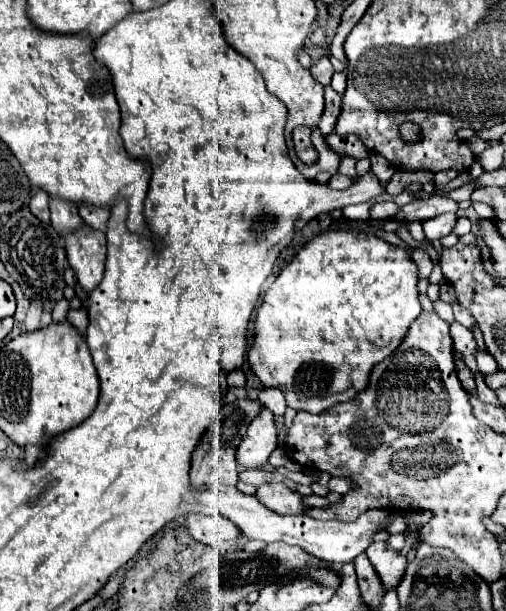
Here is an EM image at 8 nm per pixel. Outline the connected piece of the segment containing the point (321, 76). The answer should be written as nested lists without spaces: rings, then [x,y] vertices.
[[[325,49],[325,55],[321,57],[319,63],[315,63],[311,69],[311,75],[315,77],[315,81],[319,81],[323,87],[327,87],[331,83],[331,77],[333,77],[333,65],[329,63],[329,51]]]

